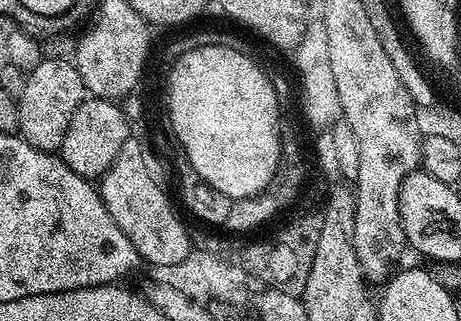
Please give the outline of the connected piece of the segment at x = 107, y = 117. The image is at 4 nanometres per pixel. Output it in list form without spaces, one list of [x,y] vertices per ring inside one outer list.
[[[85,97],[84,102],[74,112],[70,120],[70,128],[66,128],[66,136],[62,140],[58,151],[59,157],[78,176],[89,180],[99,180],[114,164],[118,156],[118,148],[126,144],[130,136],[130,123],[123,114],[121,107],[115,101],[106,98]]]

